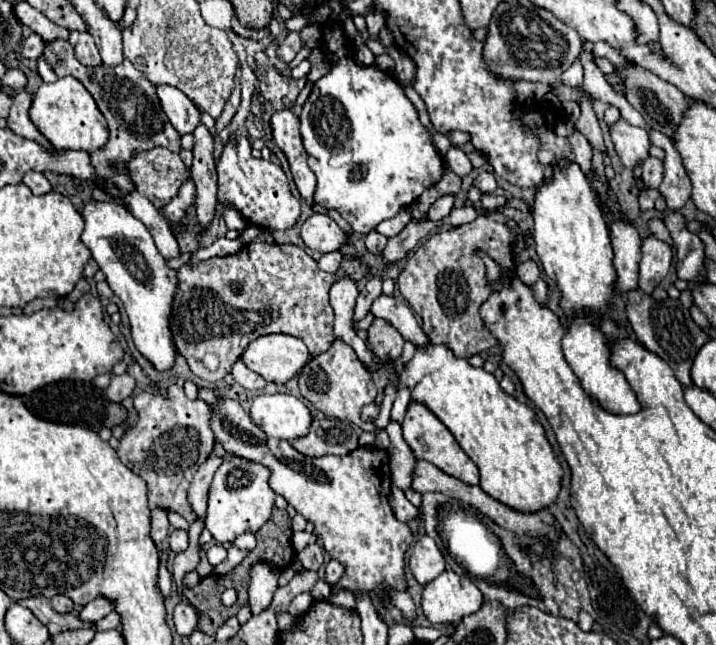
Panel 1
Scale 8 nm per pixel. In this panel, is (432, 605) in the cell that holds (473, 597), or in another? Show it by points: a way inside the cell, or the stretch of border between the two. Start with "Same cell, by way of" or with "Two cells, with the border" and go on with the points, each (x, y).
Same cell, by way of (436, 611)

